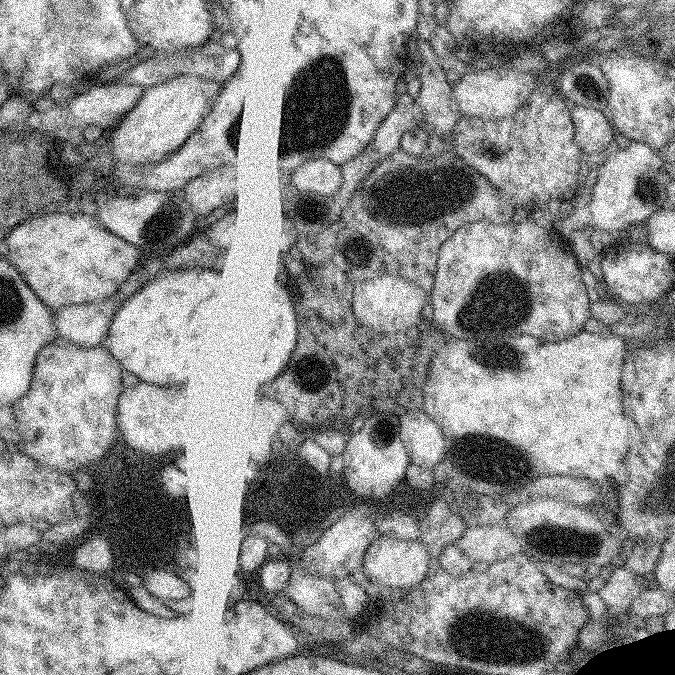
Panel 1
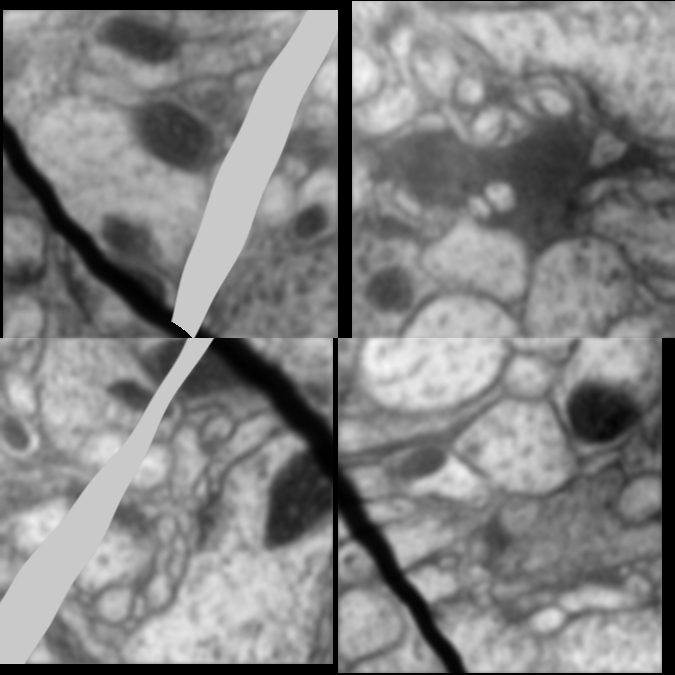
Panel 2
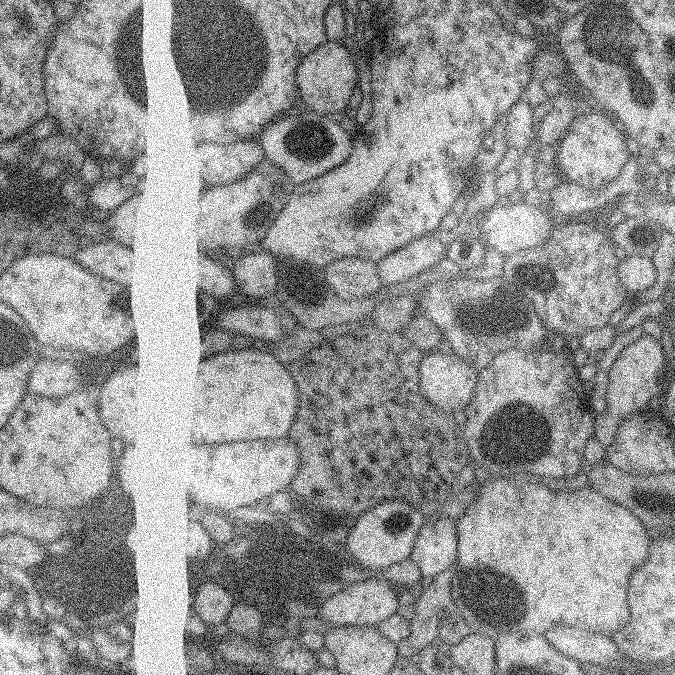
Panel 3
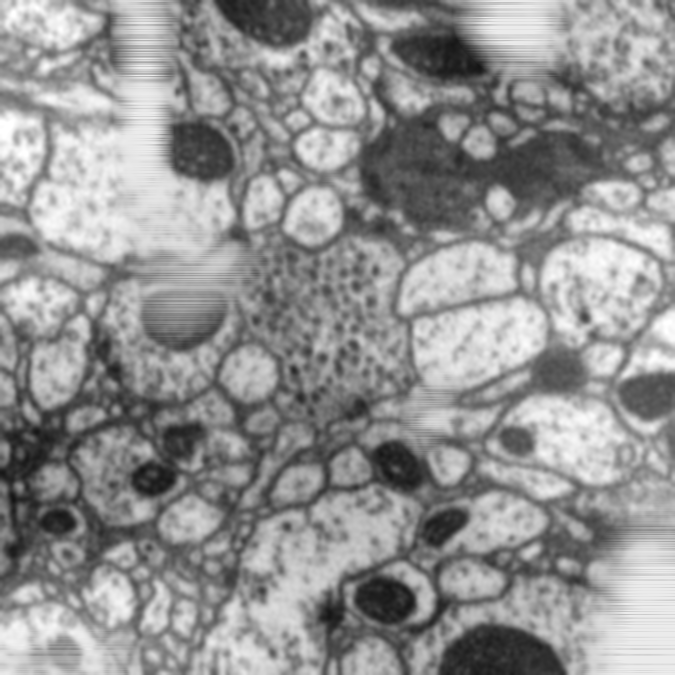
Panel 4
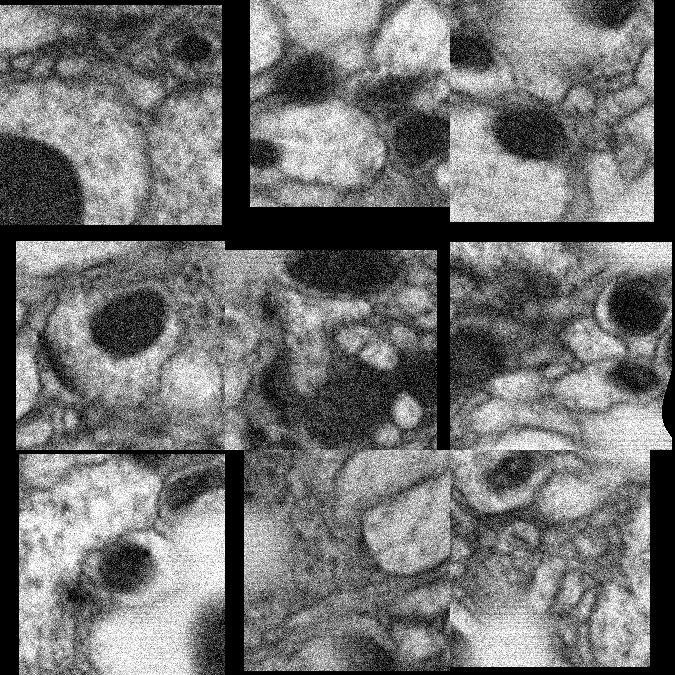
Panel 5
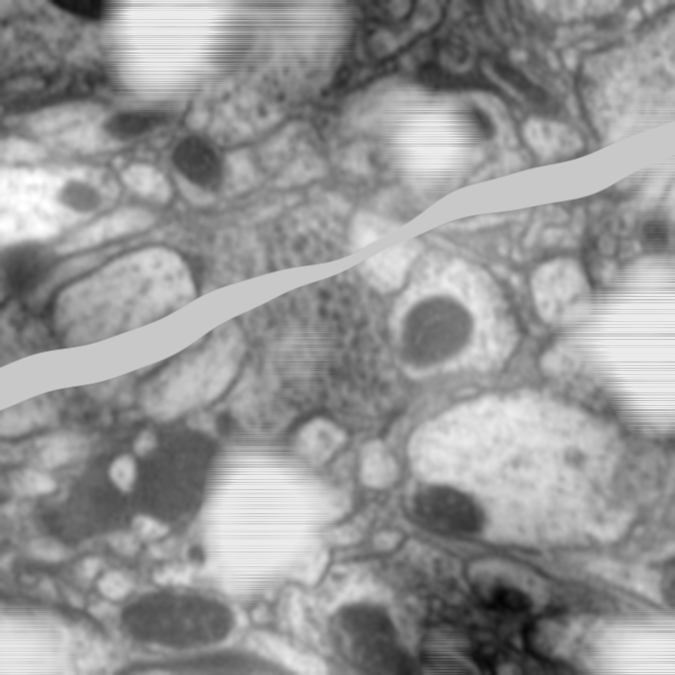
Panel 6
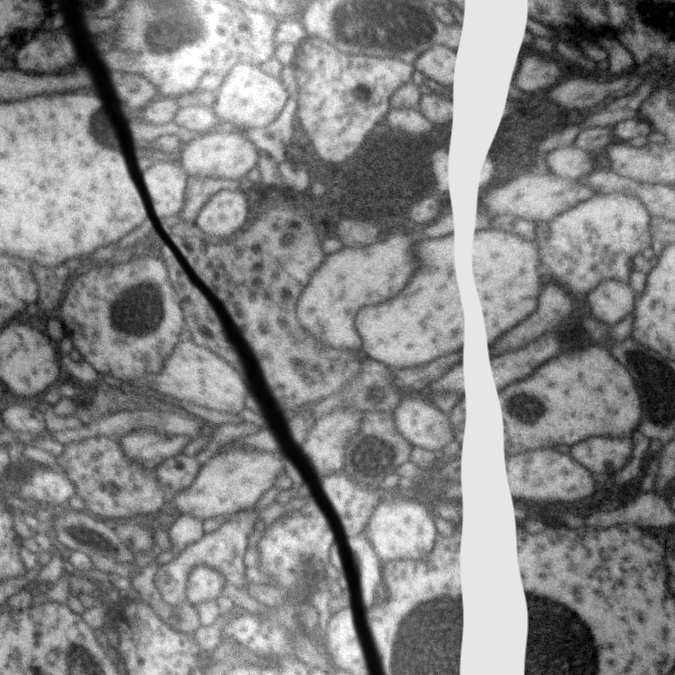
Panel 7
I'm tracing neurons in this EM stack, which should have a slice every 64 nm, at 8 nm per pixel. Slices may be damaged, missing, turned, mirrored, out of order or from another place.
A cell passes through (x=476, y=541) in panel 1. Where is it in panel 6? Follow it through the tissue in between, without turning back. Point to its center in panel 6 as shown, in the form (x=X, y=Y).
(x=437, y=562)

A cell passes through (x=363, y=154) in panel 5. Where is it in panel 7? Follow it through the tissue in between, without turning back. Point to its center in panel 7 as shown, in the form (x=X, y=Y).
(x=584, y=393)

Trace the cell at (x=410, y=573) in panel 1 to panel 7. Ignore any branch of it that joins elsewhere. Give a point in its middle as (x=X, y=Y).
(x=250, y=98)

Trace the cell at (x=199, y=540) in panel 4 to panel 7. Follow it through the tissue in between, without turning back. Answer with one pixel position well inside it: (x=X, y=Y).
(x=235, y=481)

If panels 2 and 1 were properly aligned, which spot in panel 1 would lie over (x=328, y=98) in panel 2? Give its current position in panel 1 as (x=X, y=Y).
(x=408, y=542)

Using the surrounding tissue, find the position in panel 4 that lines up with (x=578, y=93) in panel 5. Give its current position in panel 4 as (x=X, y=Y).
(x=239, y=113)

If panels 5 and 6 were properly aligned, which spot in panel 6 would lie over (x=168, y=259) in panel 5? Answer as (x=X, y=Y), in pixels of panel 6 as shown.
(x=394, y=401)

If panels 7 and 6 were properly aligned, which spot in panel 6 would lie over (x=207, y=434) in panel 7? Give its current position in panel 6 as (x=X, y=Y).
(x=392, y=173)

